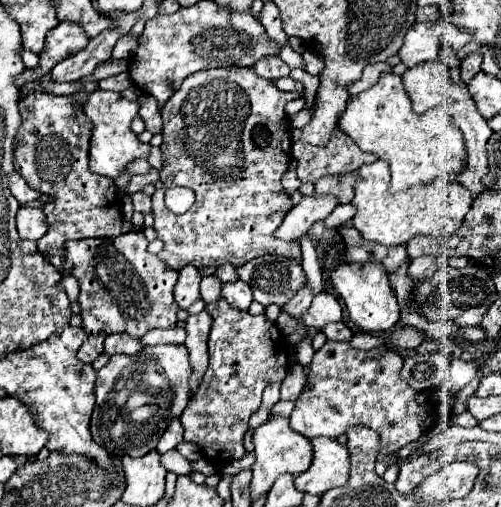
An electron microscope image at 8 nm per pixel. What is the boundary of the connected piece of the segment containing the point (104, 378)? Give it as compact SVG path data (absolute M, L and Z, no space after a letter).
M145 346L139 354L125 356L115 354L97 372L95 382L95 406L91 414L91 436L113 456L145 456L155 450L163 430L173 416L181 416L189 402L189 350L185 346Z

